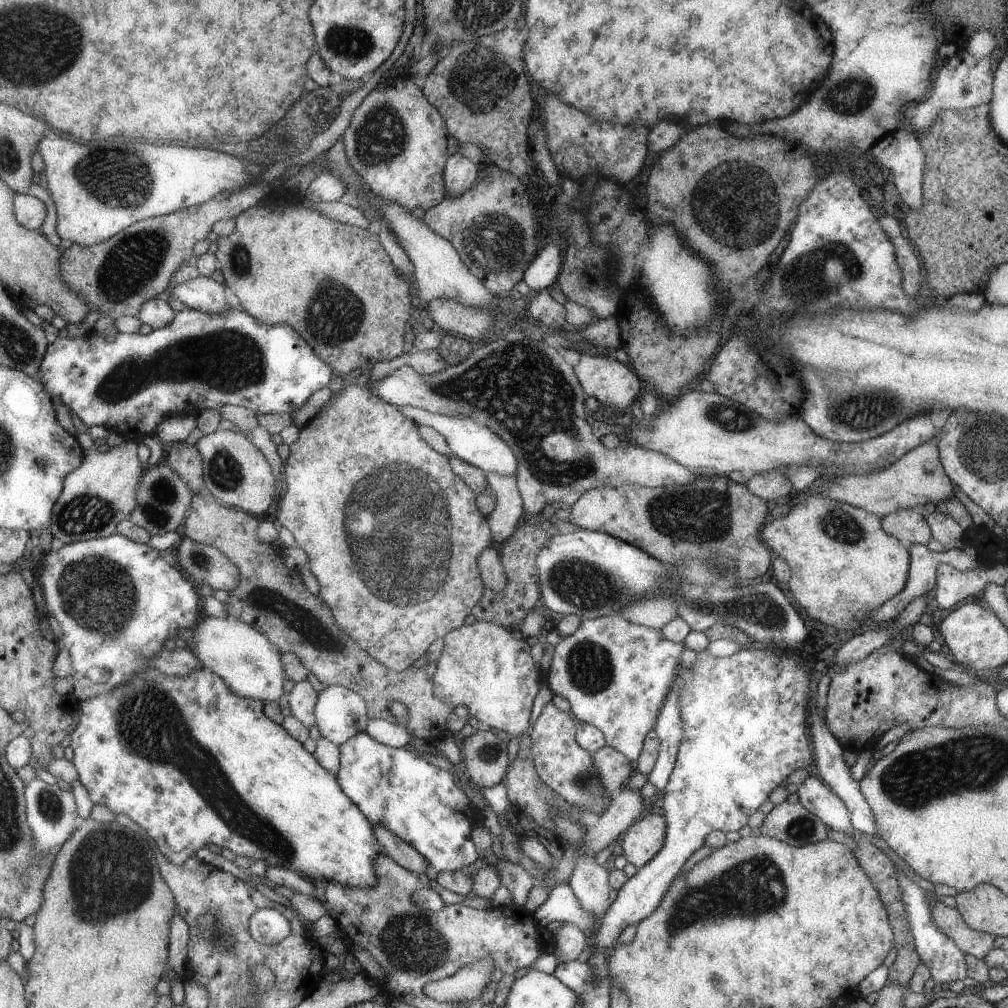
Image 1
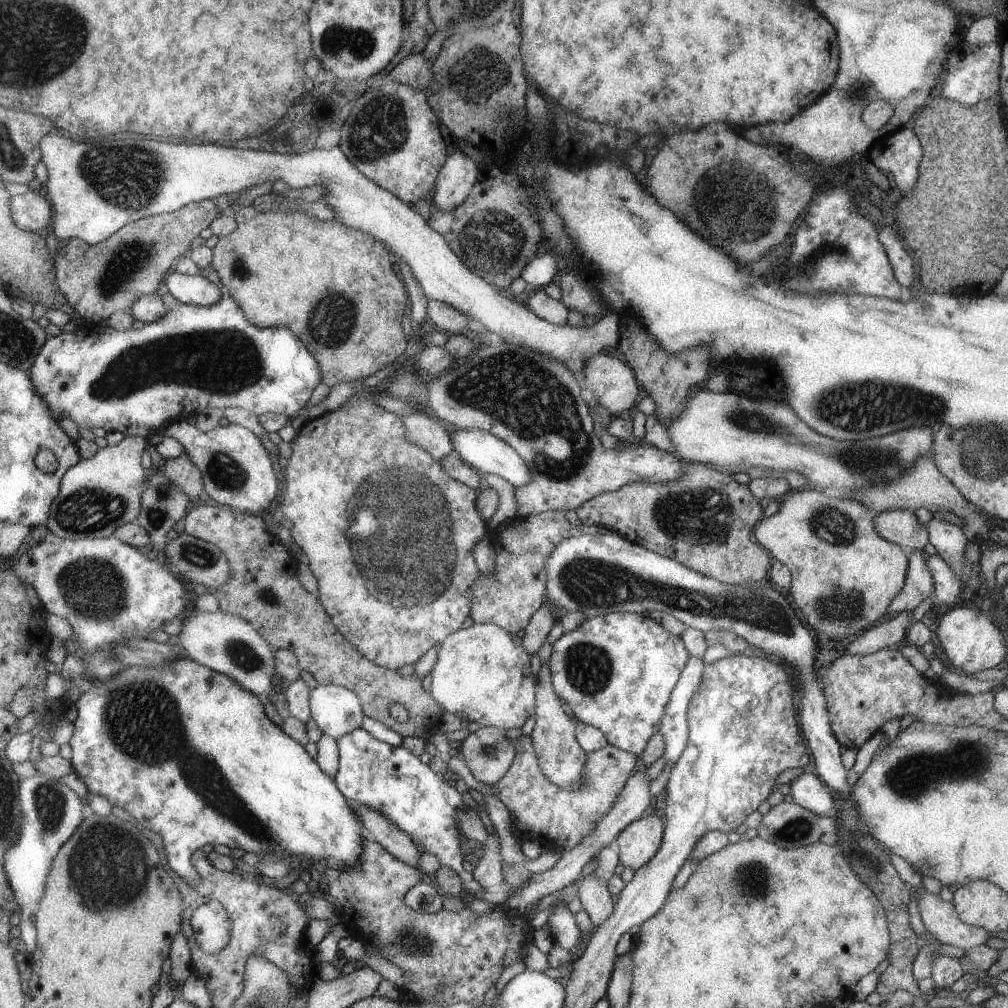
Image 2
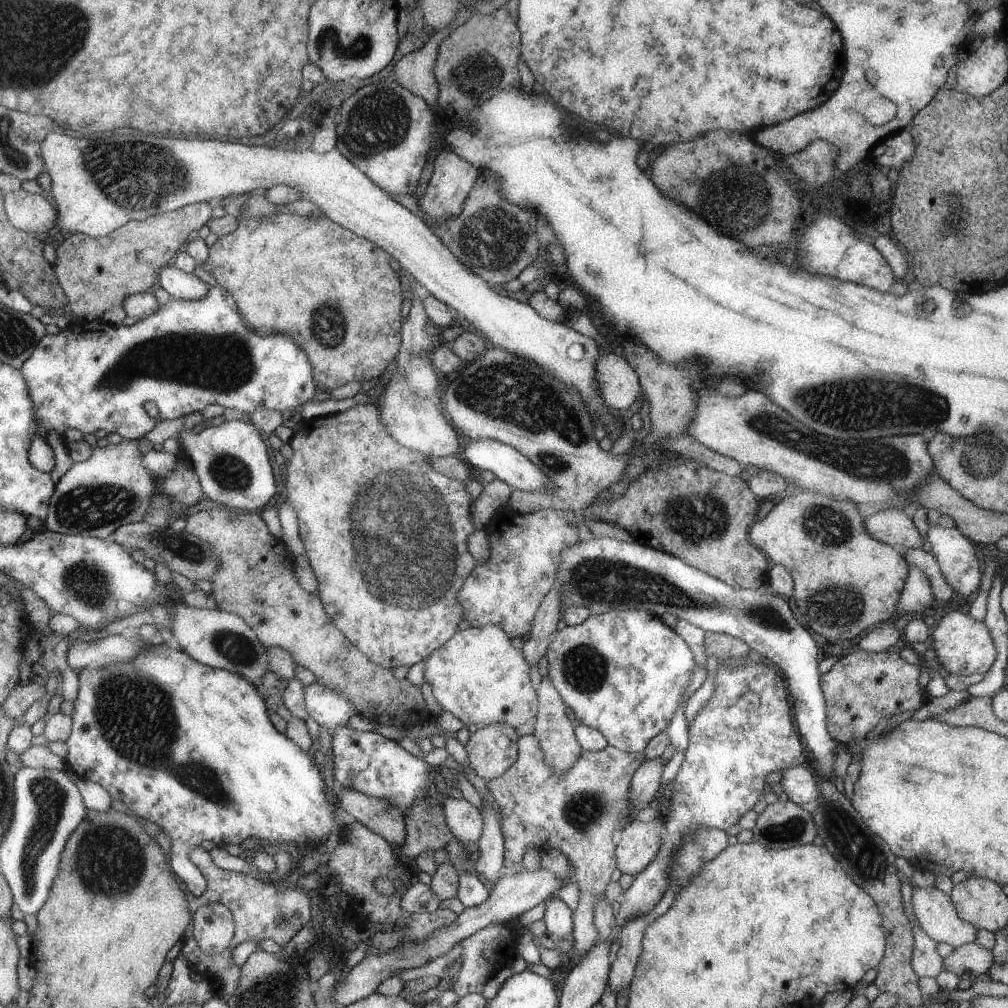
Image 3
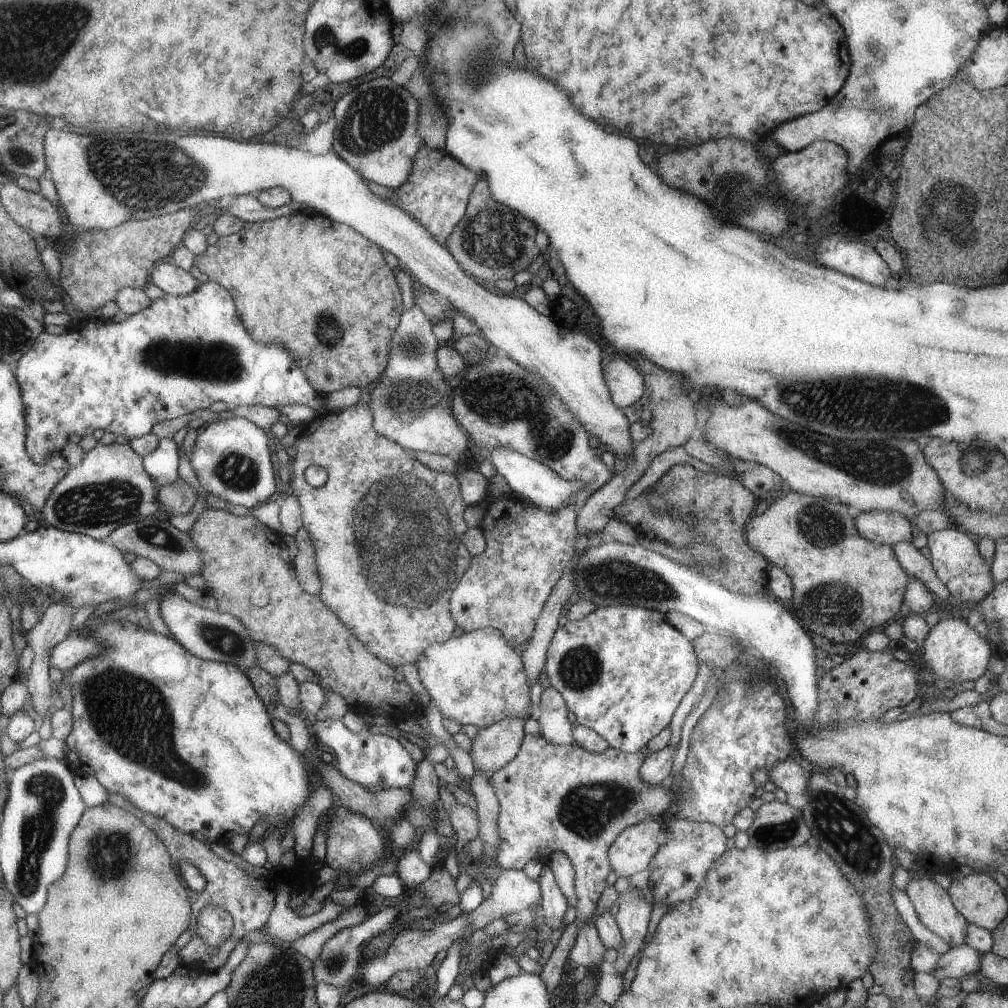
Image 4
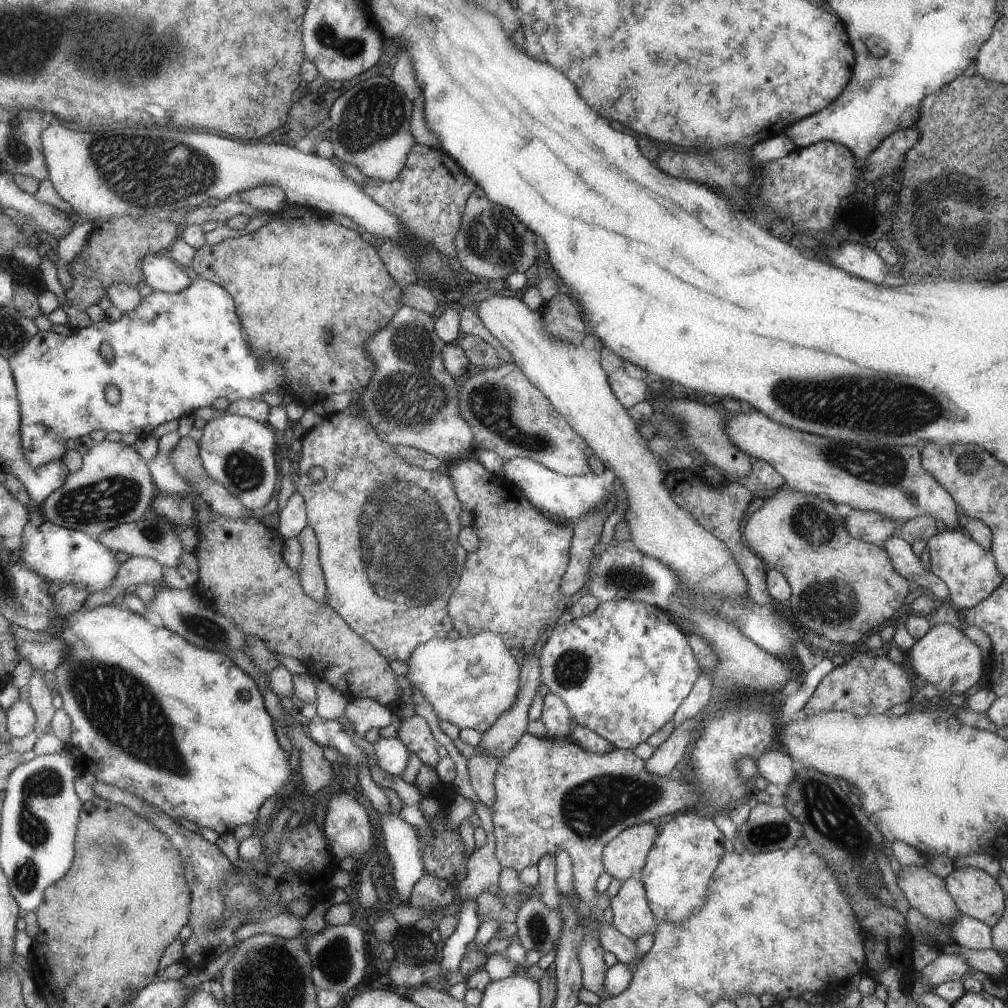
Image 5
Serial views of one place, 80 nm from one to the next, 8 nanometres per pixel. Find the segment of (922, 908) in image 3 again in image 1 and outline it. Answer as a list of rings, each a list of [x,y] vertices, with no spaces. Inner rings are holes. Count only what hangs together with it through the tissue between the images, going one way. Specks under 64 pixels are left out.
[[[937,902],[930,906],[930,916],[932,923],[944,935],[947,935],[962,953],[982,959],[984,954],[993,948],[995,936],[969,928],[955,907],[948,907]]]

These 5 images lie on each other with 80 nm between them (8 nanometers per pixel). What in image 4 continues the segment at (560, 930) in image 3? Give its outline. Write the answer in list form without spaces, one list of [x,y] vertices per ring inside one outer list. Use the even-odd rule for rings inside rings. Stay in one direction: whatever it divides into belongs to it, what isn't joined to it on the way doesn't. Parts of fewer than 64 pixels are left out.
[[[543,862],[540,875],[538,876],[538,883],[541,891],[541,902],[539,905],[542,914],[545,922],[555,931],[561,926],[568,904],[554,881],[551,869],[545,865],[545,862]]]

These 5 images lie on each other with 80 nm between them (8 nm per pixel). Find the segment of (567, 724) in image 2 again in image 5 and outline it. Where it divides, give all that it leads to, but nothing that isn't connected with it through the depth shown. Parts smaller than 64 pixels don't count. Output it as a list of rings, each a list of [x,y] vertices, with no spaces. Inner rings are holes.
[[[551,691],[542,698],[540,720],[547,730],[547,736],[551,739],[568,740],[571,730],[570,710],[567,705]]]

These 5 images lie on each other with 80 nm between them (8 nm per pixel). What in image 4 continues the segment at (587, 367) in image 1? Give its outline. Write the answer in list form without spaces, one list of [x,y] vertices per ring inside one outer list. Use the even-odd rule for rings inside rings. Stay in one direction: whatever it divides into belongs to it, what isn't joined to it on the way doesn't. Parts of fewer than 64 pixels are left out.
[[[625,357],[613,358],[603,368],[603,374],[615,407],[625,409],[636,402],[644,402],[646,389],[642,376],[627,363]]]

